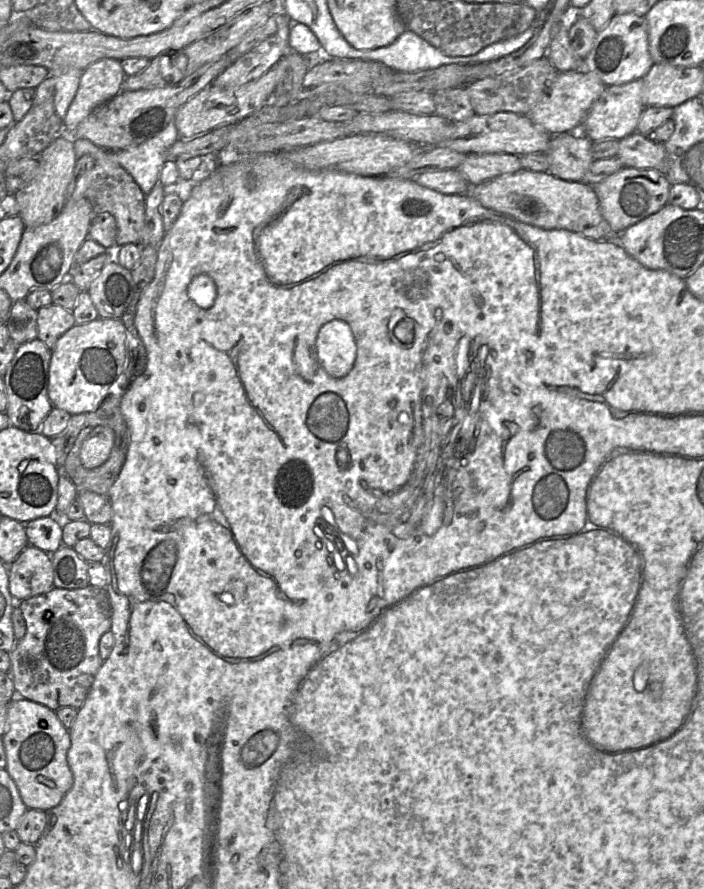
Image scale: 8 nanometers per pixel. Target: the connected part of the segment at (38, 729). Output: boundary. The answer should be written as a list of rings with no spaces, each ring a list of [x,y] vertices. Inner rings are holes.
[[[16,696],[8,704],[7,729],[2,740],[6,753],[5,769],[14,780],[26,807],[45,812],[56,807],[72,788],[73,773],[68,763],[69,731],[55,711]]]

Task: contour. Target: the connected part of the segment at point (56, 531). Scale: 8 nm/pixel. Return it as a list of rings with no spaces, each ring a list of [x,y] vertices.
[[[58,515],[41,517],[25,524],[28,545],[35,546],[48,554],[61,547],[65,518]]]

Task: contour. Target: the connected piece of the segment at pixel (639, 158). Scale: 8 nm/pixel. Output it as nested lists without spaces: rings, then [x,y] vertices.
[[[640,132],[620,140],[618,155],[624,167],[666,171],[667,153],[664,143],[654,142]]]

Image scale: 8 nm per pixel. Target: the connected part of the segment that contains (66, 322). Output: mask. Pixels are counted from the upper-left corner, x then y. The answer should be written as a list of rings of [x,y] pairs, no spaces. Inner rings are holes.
[[[51,304],[37,311],[37,338],[52,350],[58,339],[76,325],[73,312]]]

